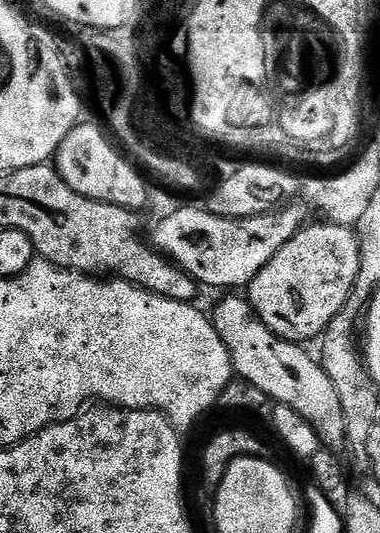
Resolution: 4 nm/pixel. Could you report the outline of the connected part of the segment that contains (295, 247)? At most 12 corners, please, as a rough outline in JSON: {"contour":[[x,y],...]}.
{"contour":[[307,225],[246,290],[263,323],[303,344],[345,306],[355,231]]}

